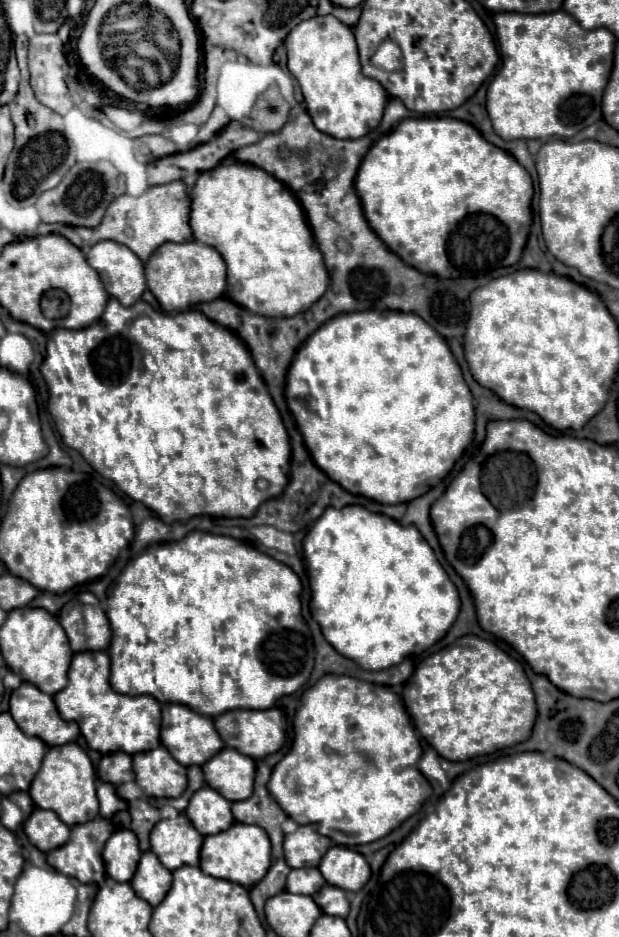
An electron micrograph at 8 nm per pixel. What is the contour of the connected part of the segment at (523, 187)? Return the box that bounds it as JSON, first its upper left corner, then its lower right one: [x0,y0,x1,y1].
[356,116,534,278]

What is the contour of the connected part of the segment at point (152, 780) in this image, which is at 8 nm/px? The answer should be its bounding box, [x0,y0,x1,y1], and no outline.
[132,746,186,798]

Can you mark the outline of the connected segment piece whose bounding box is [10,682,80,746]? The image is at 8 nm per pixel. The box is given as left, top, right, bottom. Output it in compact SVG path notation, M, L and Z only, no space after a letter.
M24 682L10 696L10 714L28 736L44 740L48 746L74 742L80 734L76 722L66 722L56 710L54 698Z

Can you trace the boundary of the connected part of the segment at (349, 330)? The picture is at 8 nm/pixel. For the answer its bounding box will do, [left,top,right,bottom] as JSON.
[286,310,474,504]

